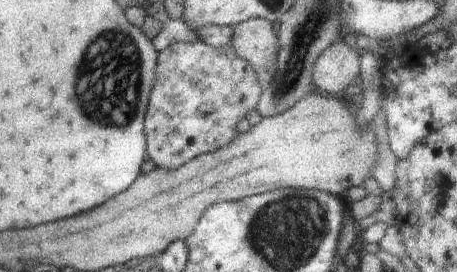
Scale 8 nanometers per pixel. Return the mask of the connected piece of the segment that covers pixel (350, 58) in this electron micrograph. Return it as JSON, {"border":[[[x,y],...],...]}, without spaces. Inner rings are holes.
{"border":[[[332,43],[320,53],[314,69],[314,90],[321,93],[343,94],[348,85],[353,85],[360,73],[359,49],[354,46]]]}

